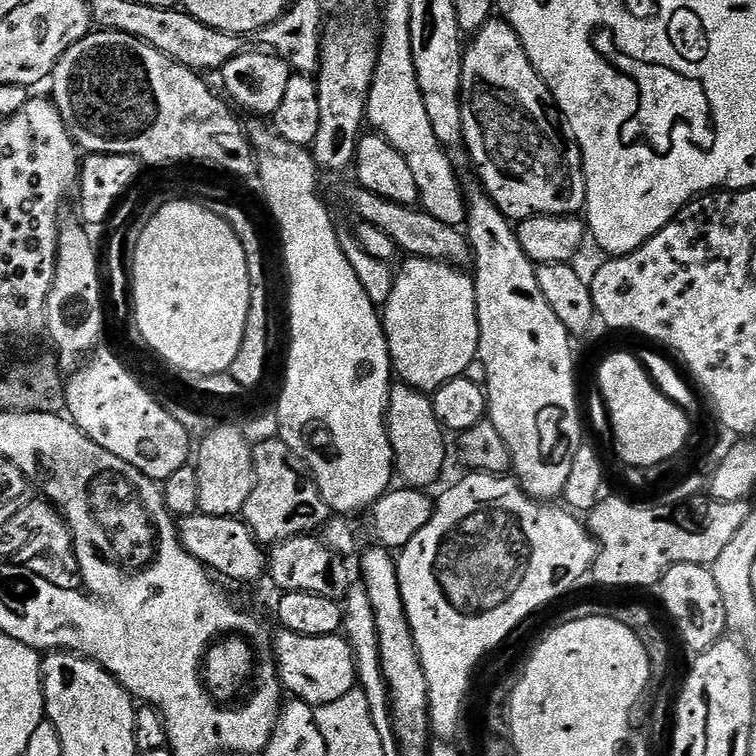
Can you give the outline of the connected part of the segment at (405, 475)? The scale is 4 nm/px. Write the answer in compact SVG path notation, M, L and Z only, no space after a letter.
M403 382L392 385L388 396L388 437L392 443L394 468L405 485L428 490L428 487L444 472L448 460L448 448L444 445L445 429L441 428L434 414L431 399L425 393Z

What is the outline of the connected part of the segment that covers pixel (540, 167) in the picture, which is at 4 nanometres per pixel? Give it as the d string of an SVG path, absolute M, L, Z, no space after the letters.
M502 18L487 20L472 37L472 45L463 49L464 61L462 62L462 82L460 83L460 105L462 106L462 130L464 131L464 148L472 155L476 163L476 172L480 175L483 191L498 206L503 216L513 222L519 222L531 216L576 216L584 208L586 198L586 182L584 181L584 159L580 157L580 148L571 135L559 123L552 121L552 116L544 108L552 108L554 101L550 90L545 86L544 79L534 70L530 58L526 58L526 50L518 38L518 34Z

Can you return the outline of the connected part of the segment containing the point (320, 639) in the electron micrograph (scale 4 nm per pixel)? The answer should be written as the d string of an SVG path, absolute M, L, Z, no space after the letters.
M287 630L281 631L281 636L278 635L274 640L274 655L276 658L276 674L280 677L280 683L282 685L283 691L287 693L289 697L301 700L307 704L311 704L313 709L321 710L327 706L335 706L335 704L343 698L346 694L350 694L358 684L356 679L356 663L354 662L354 654L352 653L352 648L348 644L347 640L344 639L343 635L337 634L334 636L303 636L302 634L294 634Z

